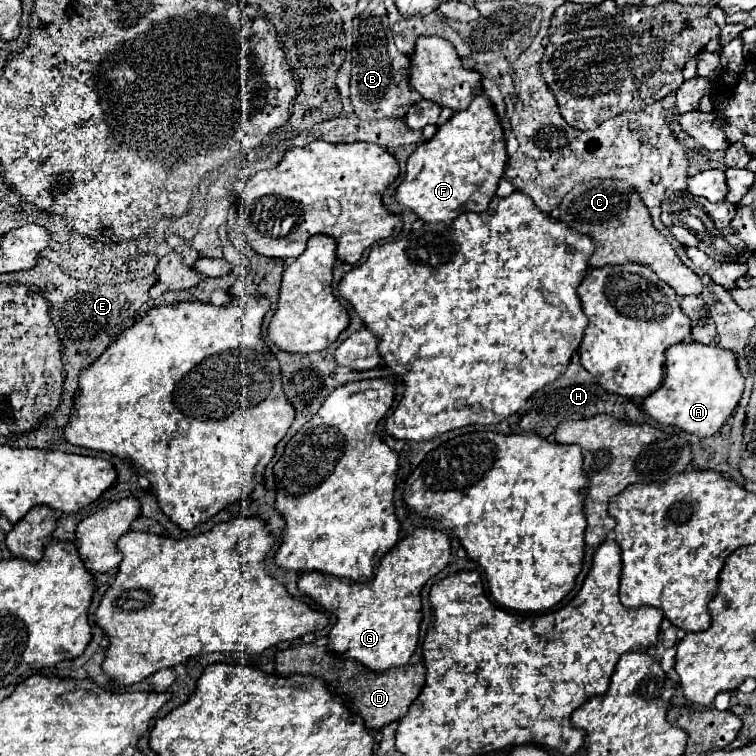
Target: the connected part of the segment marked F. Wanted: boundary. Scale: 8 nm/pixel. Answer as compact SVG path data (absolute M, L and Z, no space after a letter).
M476 96L468 110L454 112L432 140L422 142L406 162L406 176L392 200L424 222L452 224L462 212L482 212L498 188L508 160L504 132L488 96Z

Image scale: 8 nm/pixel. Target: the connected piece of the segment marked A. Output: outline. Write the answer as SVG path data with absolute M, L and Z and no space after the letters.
M680 342L666 350L666 360L666 376L660 388L644 398L642 412L660 424L676 426L698 438L716 434L738 406L744 390L744 378L740 376L734 354L714 344Z

